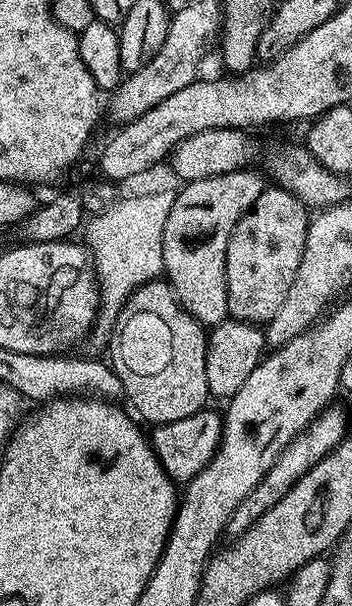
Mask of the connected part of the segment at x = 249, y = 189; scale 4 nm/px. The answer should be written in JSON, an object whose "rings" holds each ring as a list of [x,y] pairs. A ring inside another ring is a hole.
{"rings":[[[252,167],[236,168],[234,172],[215,174],[211,178],[190,180],[185,188],[173,197],[171,214],[167,214],[167,226],[163,226],[163,276],[170,288],[177,296],[177,301],[195,318],[202,326],[216,326],[229,316],[227,306],[227,274],[225,273],[225,259],[227,258],[227,242],[235,230],[235,226],[247,214],[247,210],[263,194],[267,187],[264,180],[257,172],[252,172]]]}

